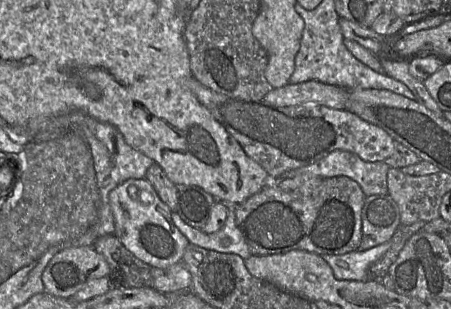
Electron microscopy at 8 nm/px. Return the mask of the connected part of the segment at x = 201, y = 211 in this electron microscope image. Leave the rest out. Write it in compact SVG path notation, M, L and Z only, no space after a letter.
M176 185L176 212L188 225L201 229L216 199L198 186Z

